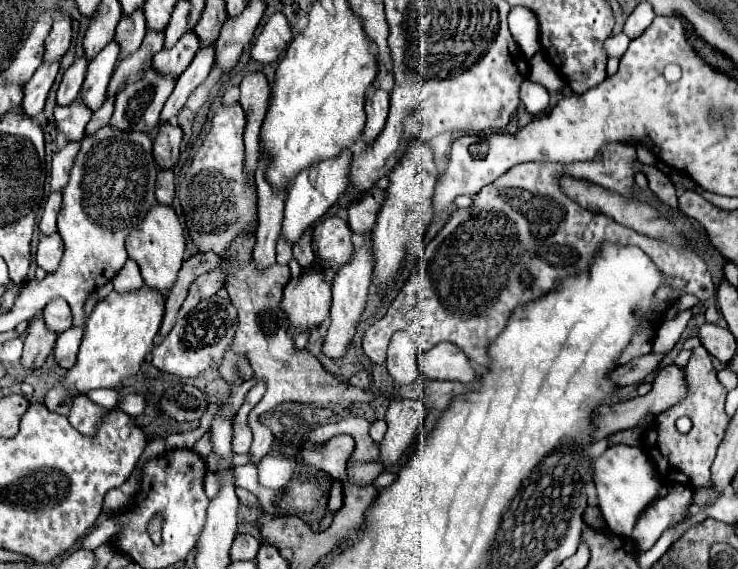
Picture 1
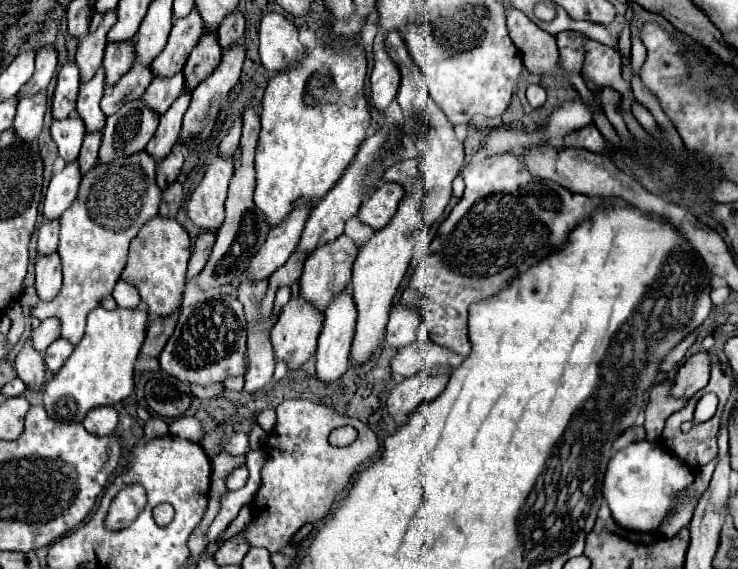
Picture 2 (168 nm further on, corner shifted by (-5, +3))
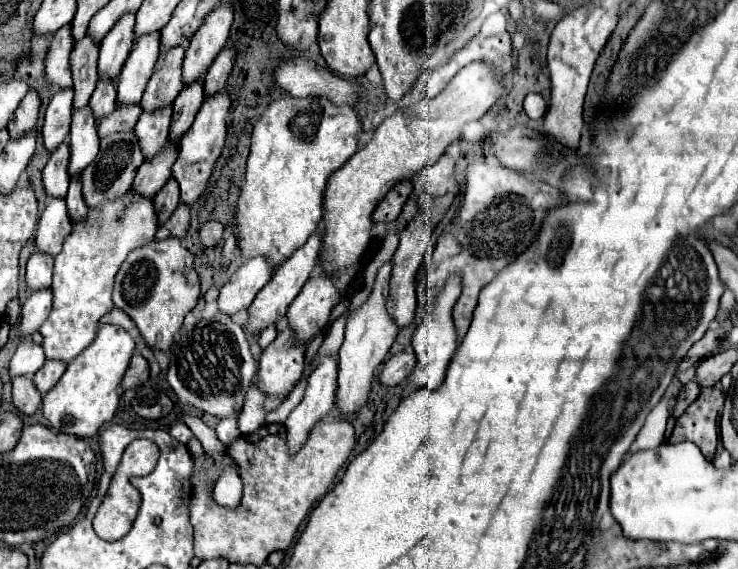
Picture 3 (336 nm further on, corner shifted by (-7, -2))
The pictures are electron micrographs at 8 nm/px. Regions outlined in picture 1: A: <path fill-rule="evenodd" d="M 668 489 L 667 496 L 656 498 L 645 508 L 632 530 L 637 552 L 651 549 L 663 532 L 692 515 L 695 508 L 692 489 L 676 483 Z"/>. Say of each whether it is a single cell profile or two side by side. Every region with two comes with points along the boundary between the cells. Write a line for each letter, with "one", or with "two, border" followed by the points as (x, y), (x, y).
A: one

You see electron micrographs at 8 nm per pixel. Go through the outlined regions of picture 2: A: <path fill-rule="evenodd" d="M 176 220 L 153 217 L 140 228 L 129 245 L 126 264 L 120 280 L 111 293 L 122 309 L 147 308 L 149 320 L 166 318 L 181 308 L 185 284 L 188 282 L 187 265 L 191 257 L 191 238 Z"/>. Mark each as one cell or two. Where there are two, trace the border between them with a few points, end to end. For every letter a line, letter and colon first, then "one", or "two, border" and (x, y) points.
A: two, border (120, 280), (129, 282), (135, 288), (142, 305)

